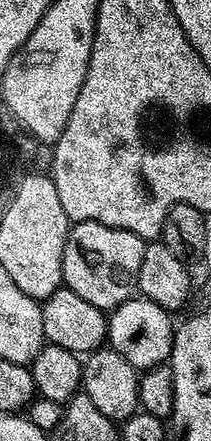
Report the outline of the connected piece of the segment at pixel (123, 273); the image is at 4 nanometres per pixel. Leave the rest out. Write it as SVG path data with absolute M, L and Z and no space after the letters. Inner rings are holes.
M99 222L73 223L64 244L62 281L65 289L76 292L76 296L88 300L88 304L96 304L96 308L104 312L114 311L137 291L145 247L143 238L127 230Z

